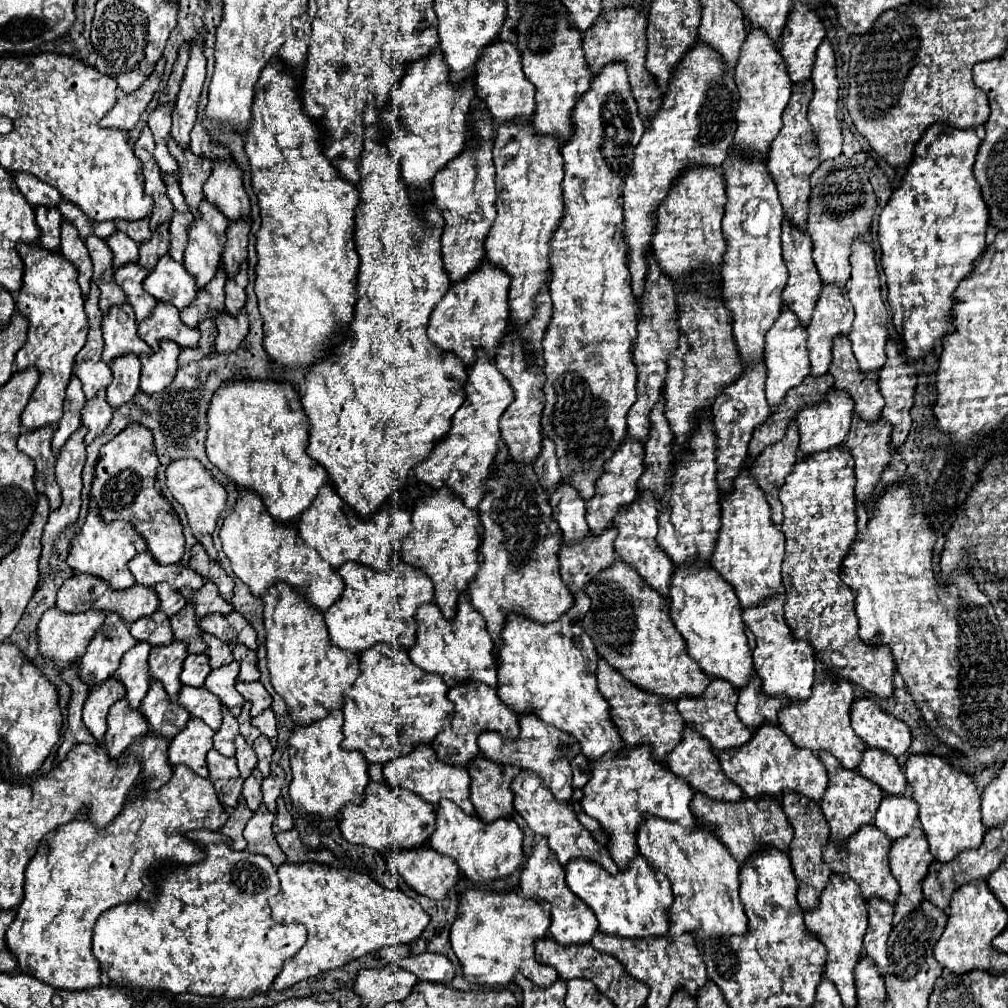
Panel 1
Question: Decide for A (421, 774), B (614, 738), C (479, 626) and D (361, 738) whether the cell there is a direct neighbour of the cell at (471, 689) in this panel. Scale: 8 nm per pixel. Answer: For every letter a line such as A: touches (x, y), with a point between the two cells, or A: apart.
A: touches (444, 761)
B: touches (505, 704)
C: touches (474, 681)
D: touches (451, 716)

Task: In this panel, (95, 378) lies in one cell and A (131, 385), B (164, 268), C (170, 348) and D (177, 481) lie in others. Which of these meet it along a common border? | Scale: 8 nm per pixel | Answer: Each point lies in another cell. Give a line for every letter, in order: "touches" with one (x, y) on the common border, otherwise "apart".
A: touches (112, 377)
B: apart
C: apart
D: apart

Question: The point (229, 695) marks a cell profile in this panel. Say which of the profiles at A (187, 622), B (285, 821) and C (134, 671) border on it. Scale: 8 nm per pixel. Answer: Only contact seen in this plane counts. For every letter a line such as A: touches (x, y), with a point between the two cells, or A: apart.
A: apart
B: apart
C: apart

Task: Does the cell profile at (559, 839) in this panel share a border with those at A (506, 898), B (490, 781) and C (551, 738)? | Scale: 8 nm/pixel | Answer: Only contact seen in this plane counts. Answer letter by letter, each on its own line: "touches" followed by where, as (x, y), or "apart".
A: apart
B: touches (513, 790)
C: touches (545, 786)

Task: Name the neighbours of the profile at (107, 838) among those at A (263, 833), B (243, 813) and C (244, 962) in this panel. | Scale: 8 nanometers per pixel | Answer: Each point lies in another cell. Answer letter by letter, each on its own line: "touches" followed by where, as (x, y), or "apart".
A: apart
B: touches (227, 819)
C: touches (140, 900)

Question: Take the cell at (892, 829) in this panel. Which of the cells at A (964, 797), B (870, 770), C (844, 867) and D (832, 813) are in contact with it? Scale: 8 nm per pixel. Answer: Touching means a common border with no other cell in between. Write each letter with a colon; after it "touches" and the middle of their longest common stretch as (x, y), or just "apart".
A: touches (918, 810)
B: touches (894, 795)
C: touches (882, 832)
D: touches (877, 809)

